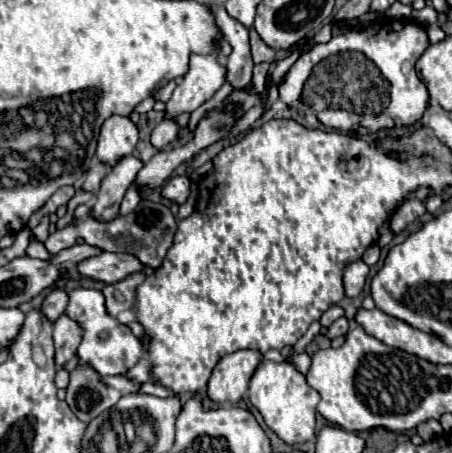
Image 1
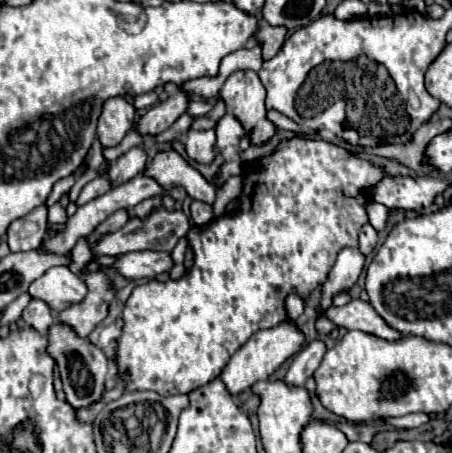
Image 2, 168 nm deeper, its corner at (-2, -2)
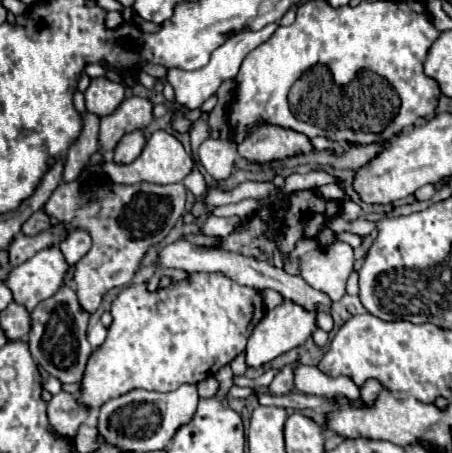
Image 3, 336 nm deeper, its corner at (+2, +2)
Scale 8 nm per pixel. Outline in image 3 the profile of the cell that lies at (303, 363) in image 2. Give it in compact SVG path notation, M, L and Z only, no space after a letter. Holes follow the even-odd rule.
M298 363L280 369L280 373L278 373L278 375L274 377L274 381L268 385L268 391L270 391L272 395L286 395L286 393L290 393L290 391L294 389L294 381L292 381L292 377L294 377L294 369L296 369L296 365L298 365Z

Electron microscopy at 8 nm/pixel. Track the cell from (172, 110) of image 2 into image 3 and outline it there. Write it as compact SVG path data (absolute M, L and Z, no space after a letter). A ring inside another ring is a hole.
M144 97L124 99L114 113L100 117L98 147L108 153L116 147L120 137L134 129L144 129L152 121L152 103Z

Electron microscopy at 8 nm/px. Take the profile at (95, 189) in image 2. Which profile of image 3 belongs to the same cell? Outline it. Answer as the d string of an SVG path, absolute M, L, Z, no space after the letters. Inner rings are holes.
M154 131L152 137L146 141L146 147L144 147L144 151L140 153L138 159L134 159L132 163L126 163L126 165L106 159L102 169L104 169L104 175L114 183L128 183L128 185L130 183L140 183L140 181L148 181L148 183L180 183L192 171L192 157L172 133Z

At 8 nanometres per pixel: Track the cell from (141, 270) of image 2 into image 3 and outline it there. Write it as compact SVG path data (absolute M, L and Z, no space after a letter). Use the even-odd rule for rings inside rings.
M176 241L168 247L164 247L158 255L158 261L162 267L176 267L176 269L184 269L188 273L222 273L228 279L236 281L238 285L246 285L246 287L254 287L254 289L274 289L278 291L282 297L292 299L294 303L300 303L302 307L308 309L328 309L332 305L332 301L328 299L328 295L320 295L320 291L308 287L308 283L304 283L304 279L300 279L298 275L288 275L284 269L278 269L272 261L266 259L258 259L252 255L240 255L240 253L232 253L220 247L200 247L194 245L190 241Z

